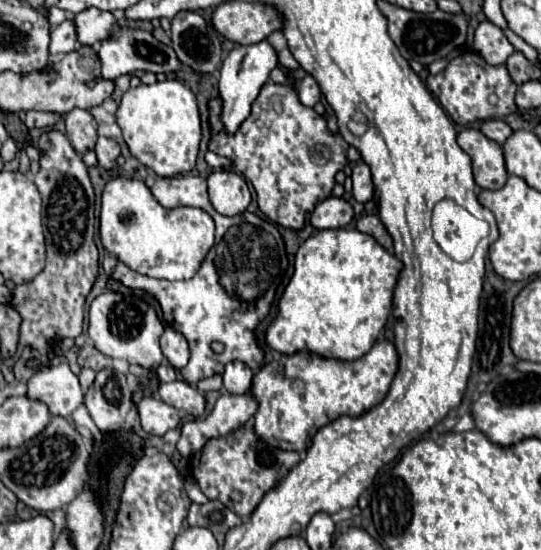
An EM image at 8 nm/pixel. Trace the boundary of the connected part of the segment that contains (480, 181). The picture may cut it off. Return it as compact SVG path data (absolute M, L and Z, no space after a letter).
M467 127L457 135L459 147L473 159L473 177L481 189L501 189L507 179L503 149L479 129Z

